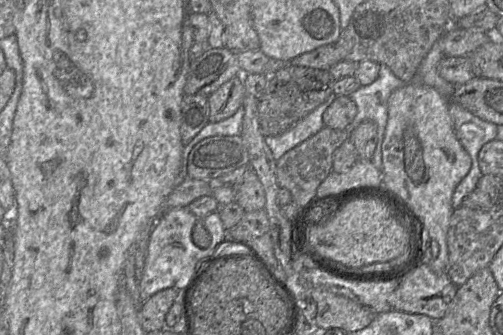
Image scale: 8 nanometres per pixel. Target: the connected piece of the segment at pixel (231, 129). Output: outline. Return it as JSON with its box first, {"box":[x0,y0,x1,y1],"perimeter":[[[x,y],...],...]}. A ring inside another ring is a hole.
{"box":[182,107,244,181],"perimeter":[[[241,107],[234,115],[223,121],[217,123],[209,122],[186,146],[184,146],[182,153],[183,181],[188,178],[187,164],[189,154],[191,153],[193,147],[208,137],[241,135],[243,116],[244,109]]]}

